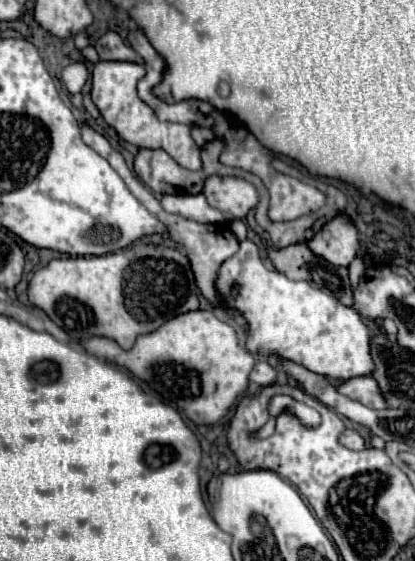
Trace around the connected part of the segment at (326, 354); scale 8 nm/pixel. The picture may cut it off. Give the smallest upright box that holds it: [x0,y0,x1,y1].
[216,239,374,381]

